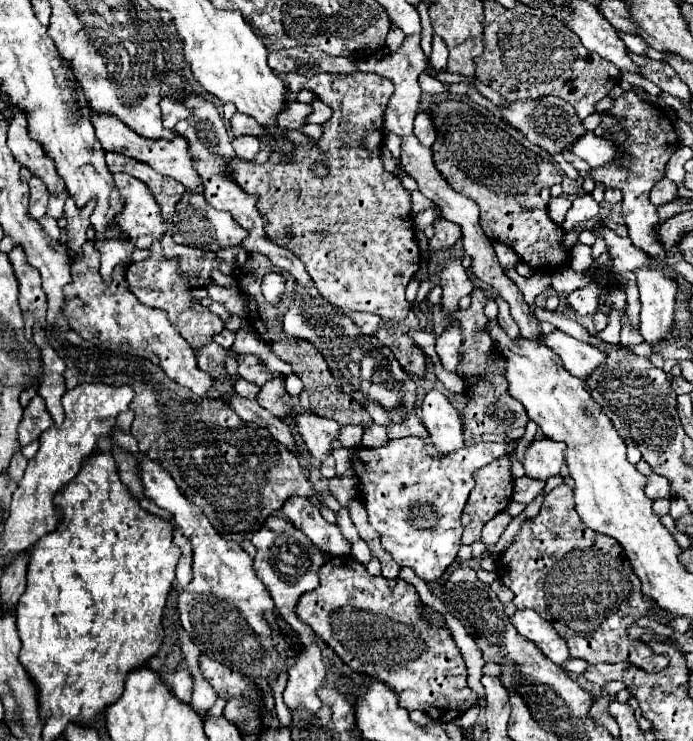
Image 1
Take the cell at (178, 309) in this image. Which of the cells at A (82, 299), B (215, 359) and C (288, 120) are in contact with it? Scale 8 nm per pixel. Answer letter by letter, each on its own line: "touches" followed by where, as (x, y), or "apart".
A: touches (157, 308)
B: touches (203, 345)
C: apart

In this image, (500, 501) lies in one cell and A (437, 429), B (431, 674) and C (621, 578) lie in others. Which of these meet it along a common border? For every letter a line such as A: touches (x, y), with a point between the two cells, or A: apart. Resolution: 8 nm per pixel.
A: apart
B: apart
C: apart

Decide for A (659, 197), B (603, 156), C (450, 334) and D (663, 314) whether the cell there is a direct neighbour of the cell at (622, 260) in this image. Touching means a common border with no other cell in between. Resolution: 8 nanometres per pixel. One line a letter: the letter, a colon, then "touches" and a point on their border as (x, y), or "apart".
A: apart
B: apart
C: apart
D: touches (646, 265)

